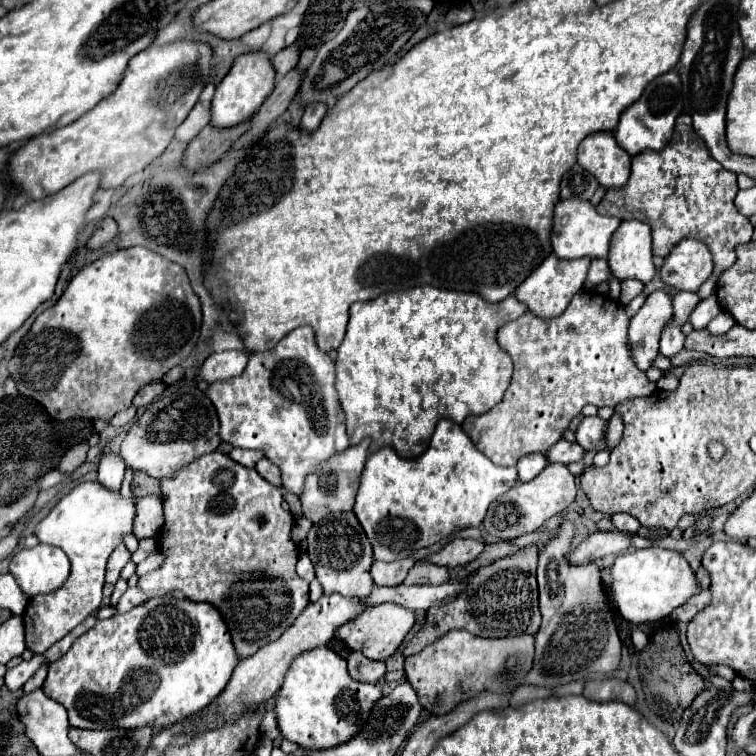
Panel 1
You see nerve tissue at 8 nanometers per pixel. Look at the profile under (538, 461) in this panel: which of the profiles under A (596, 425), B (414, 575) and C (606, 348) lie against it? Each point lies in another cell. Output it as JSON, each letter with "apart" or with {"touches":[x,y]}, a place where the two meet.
{"A":"apart","B":"apart","C":{"touches":[529,453]}}

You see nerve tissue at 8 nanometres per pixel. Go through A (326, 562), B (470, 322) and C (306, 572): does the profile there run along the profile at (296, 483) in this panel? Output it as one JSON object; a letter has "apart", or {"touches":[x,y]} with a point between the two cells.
{"A":"apart","B":{"touches":[336,389]},"C":"apart"}

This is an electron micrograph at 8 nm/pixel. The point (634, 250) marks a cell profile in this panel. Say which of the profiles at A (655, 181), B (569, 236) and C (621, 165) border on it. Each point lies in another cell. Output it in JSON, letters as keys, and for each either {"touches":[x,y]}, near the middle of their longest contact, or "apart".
{"A":{"touches":[649,228]},"B":{"touches":[611,239]},"C":"apart"}

